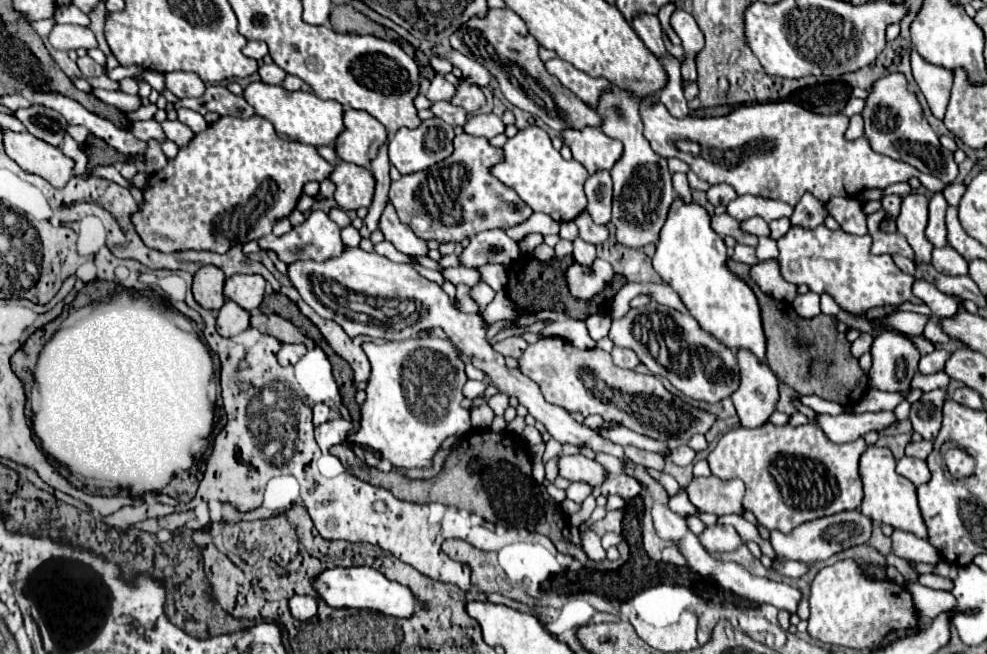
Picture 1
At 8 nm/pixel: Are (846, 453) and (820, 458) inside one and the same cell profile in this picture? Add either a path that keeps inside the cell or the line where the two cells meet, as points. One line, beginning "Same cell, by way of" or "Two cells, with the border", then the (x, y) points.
Same cell, by way of (836, 458)

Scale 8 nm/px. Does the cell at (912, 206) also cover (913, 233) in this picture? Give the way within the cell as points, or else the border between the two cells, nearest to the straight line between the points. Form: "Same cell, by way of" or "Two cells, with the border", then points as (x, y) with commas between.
Same cell, by way of (912, 219)

